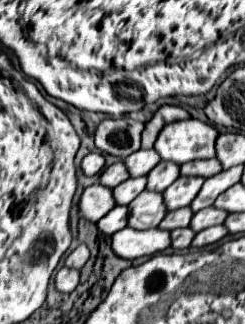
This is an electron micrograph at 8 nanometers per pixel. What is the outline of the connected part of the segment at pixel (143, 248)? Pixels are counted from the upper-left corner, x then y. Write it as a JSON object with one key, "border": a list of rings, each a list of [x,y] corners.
{"border":[[[125,227],[113,235],[113,251],[123,259],[149,257],[171,247],[171,235],[165,229],[145,229],[137,231]]]}

